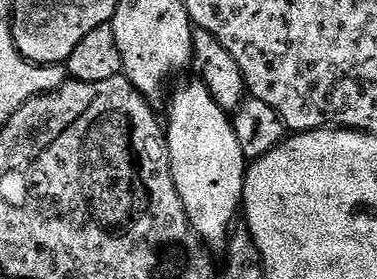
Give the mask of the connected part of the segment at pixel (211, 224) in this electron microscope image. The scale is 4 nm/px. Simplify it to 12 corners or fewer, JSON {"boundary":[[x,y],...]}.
{"boundary":[[202,82],[172,96],[165,133],[191,229],[222,247],[249,165]]}

